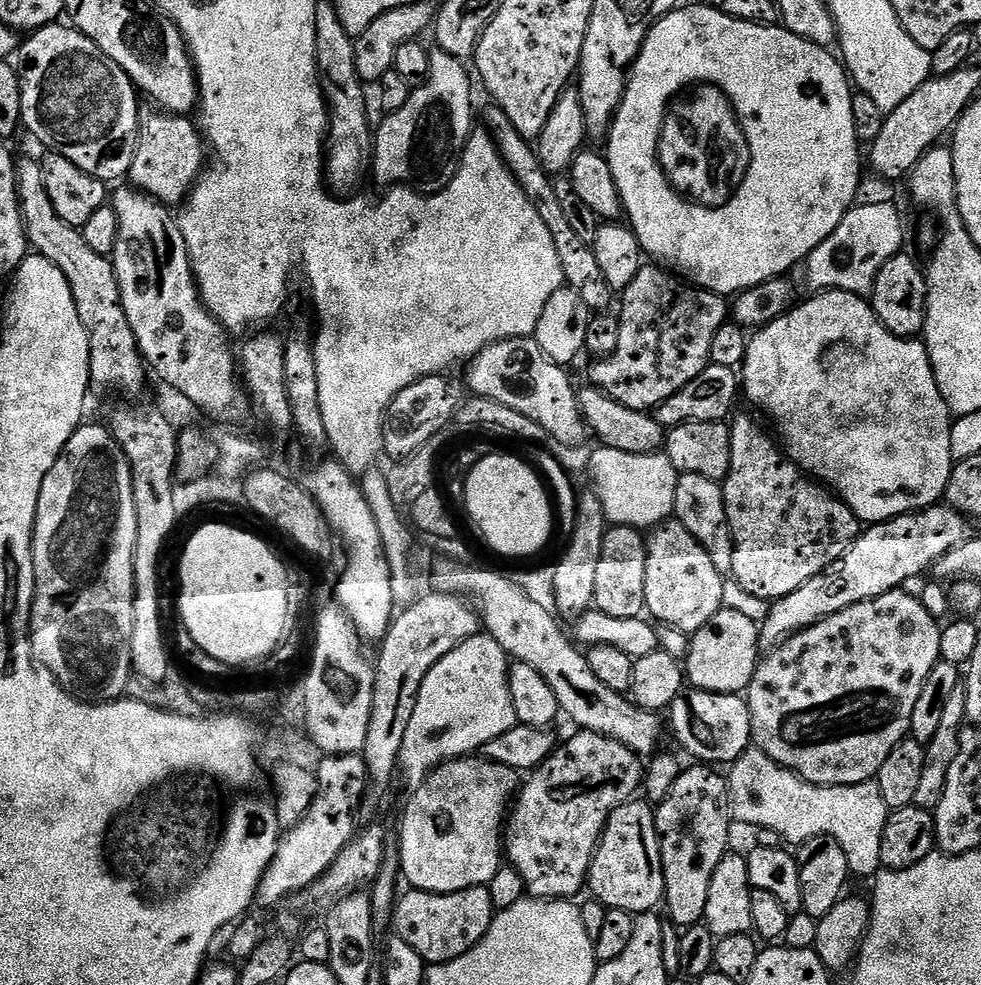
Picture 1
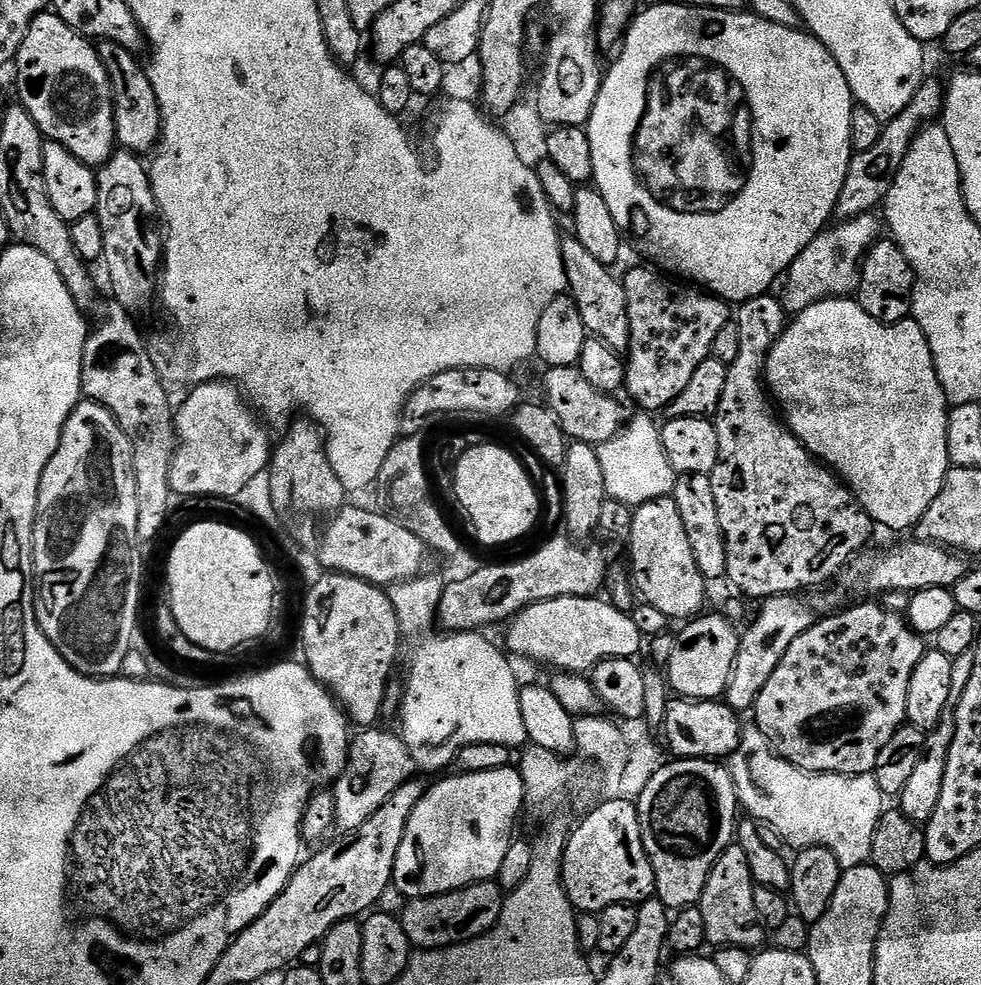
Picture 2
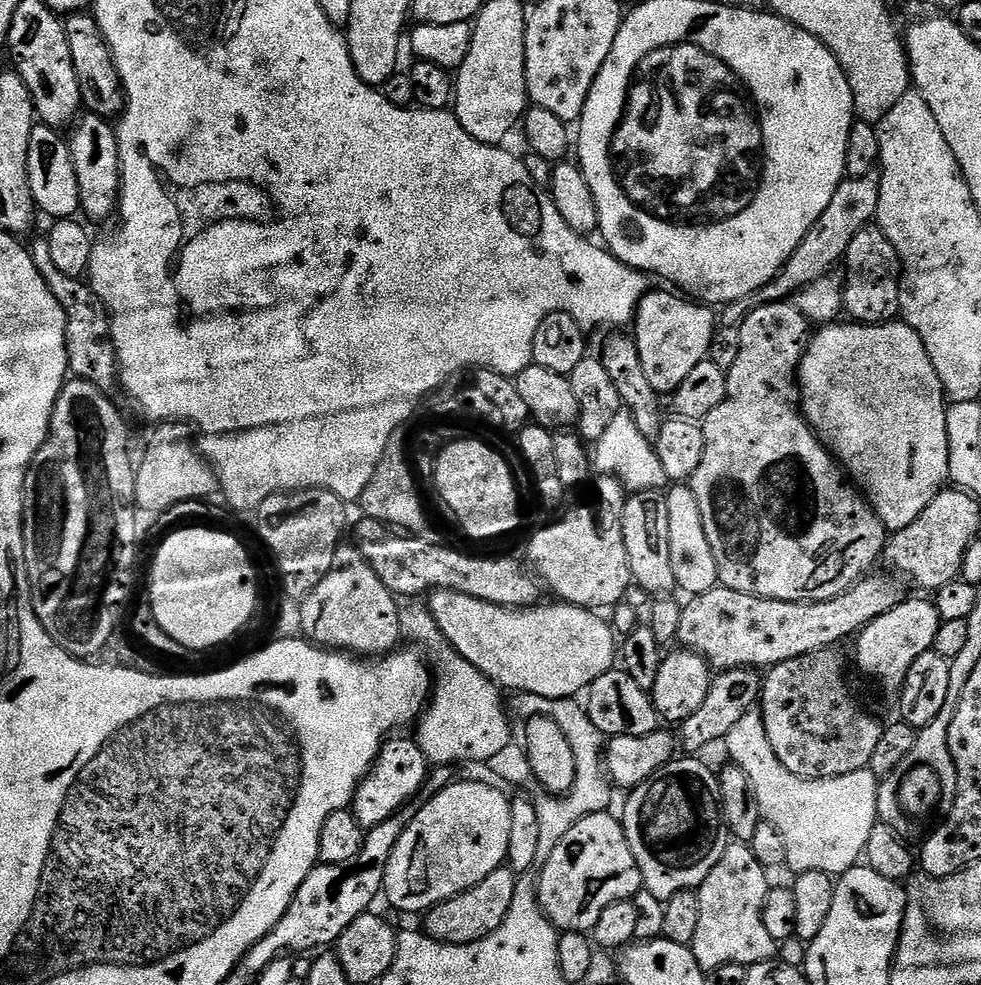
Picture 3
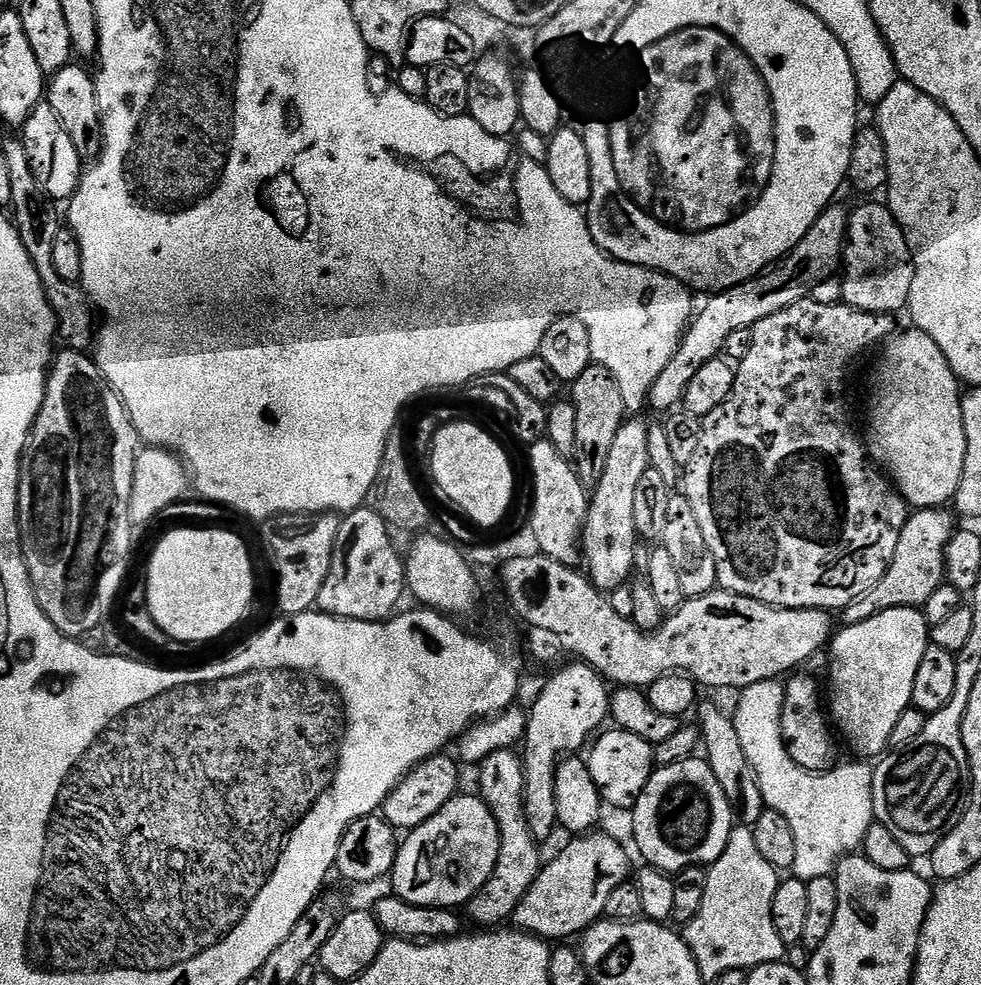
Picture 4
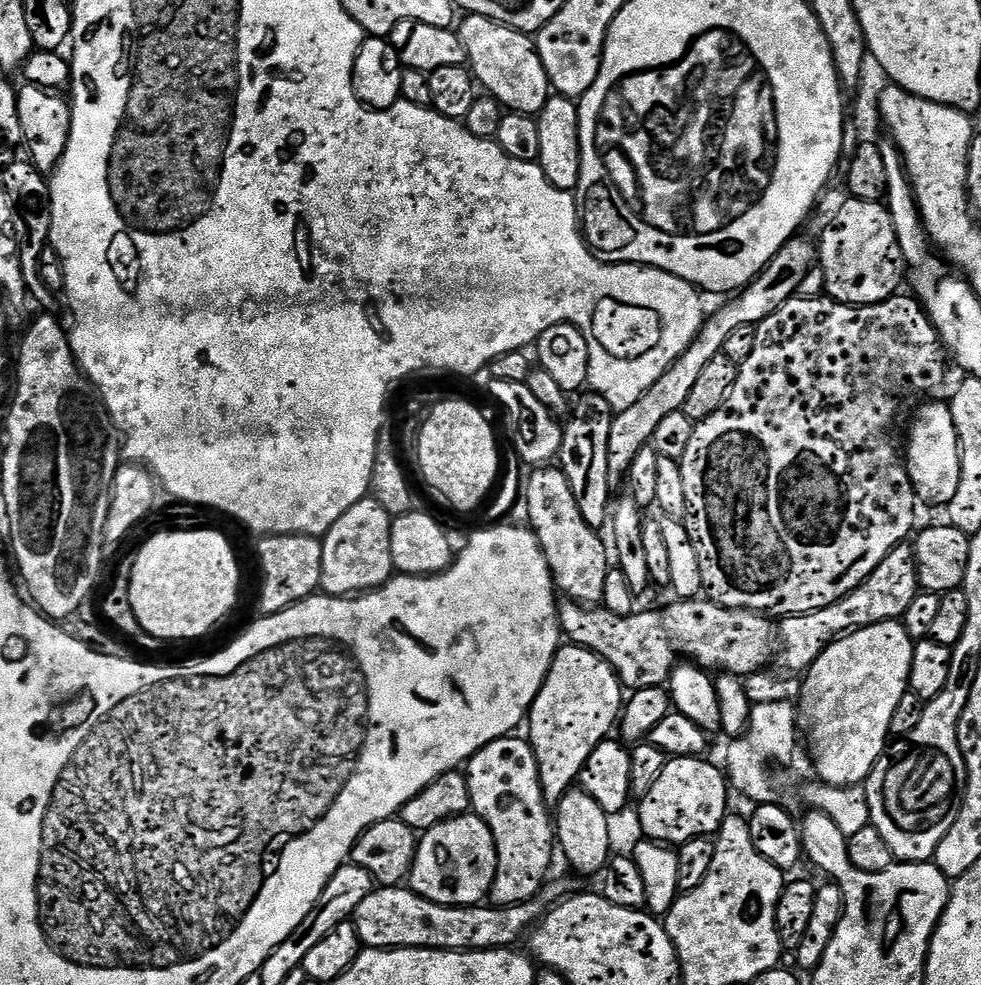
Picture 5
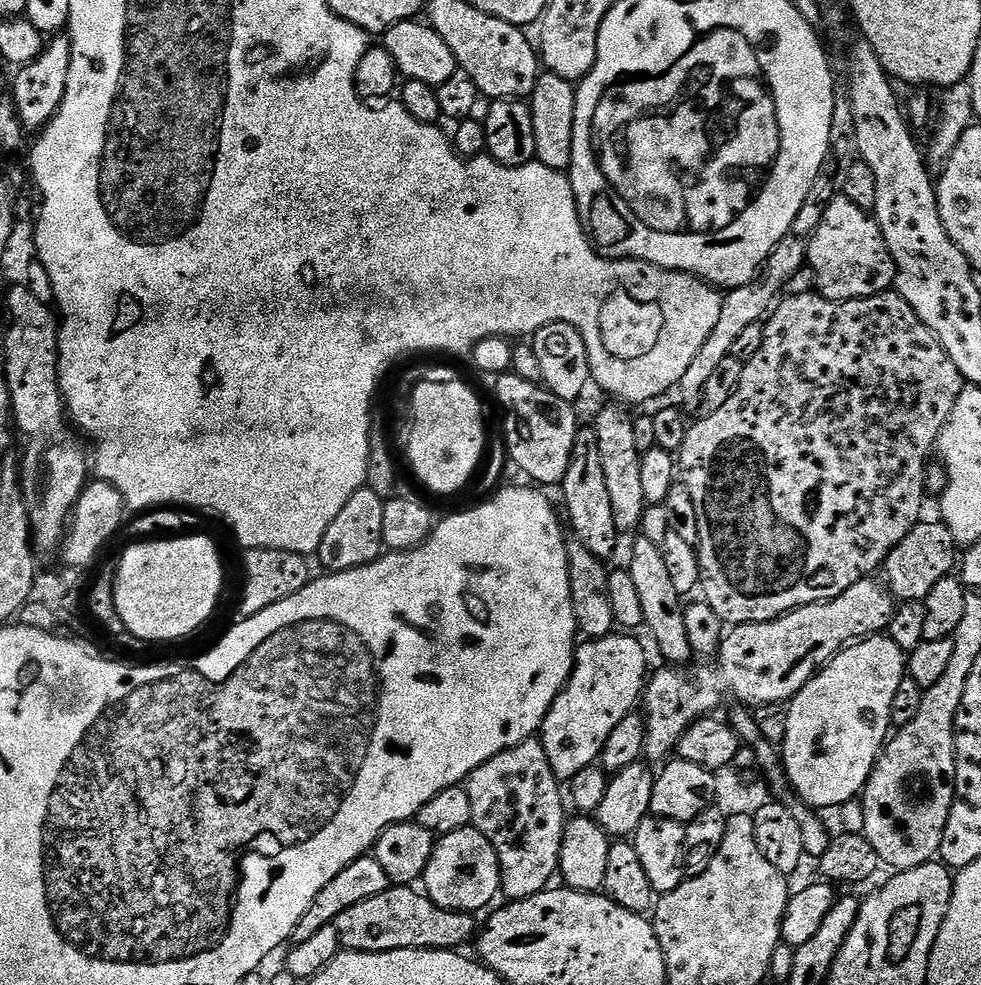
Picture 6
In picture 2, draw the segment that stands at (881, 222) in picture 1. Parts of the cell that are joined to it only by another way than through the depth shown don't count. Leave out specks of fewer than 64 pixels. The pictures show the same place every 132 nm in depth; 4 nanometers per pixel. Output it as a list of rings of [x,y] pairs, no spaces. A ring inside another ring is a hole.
[[[869,214],[855,216],[854,219],[837,225],[837,228],[829,227],[813,238],[806,250],[802,250],[798,258],[794,258],[794,262],[784,273],[778,299],[785,313],[801,312],[823,300],[848,298],[857,291],[864,257],[868,255],[872,245],[881,239],[882,224],[875,215]]]

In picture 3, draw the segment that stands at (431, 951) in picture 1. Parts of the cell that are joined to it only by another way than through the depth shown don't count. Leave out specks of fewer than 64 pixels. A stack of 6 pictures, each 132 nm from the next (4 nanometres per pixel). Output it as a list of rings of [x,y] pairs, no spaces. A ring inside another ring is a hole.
[[[501,866],[494,870],[494,874],[482,878],[478,886],[427,909],[427,931],[449,943],[468,943],[471,940],[486,938],[494,930],[498,930],[506,914],[510,914],[510,906],[514,902],[517,889],[517,873],[513,872],[511,867]]]

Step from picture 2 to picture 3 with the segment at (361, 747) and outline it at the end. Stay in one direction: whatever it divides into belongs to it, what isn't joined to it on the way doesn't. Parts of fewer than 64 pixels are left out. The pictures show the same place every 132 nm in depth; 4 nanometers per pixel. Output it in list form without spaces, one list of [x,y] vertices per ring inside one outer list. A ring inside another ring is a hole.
[[[385,739],[375,764],[368,772],[368,777],[361,781],[360,787],[356,790],[354,801],[356,818],[370,826],[390,819],[395,812],[401,811],[407,805],[404,804],[407,800],[414,799],[416,795],[419,797],[430,773],[430,757],[415,739],[392,739]]]

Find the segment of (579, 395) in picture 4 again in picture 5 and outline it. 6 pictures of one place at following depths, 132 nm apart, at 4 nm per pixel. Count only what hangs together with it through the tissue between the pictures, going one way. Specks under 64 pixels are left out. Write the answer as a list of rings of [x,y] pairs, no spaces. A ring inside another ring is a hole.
[[[581,395],[580,401],[573,403],[570,415],[563,425],[564,437],[558,457],[558,467],[566,474],[570,482],[570,490],[574,490],[574,502],[578,502],[578,510],[582,518],[591,528],[603,529],[610,520],[610,505],[613,503],[614,485],[608,473],[608,451],[610,450],[610,426],[612,425],[612,407],[604,396]]]

